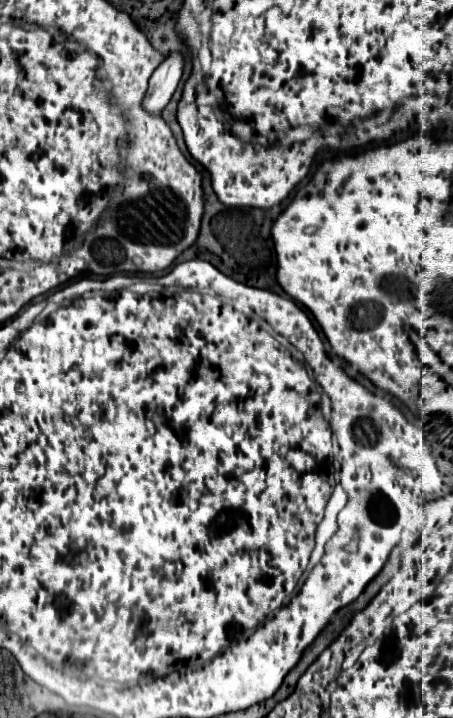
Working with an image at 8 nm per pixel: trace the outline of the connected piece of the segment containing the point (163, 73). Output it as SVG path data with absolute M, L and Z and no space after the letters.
M170 52L166 60L154 70L150 86L144 98L144 108L148 112L162 112L170 102L184 72L184 56L180 52Z

